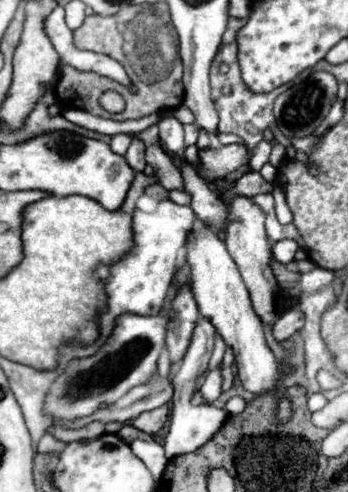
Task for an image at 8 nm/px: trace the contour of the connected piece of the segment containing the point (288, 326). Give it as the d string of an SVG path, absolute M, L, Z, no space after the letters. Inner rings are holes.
M287 311L287 313L283 313L275 321L275 325L273 325L273 337L275 337L275 341L283 343L285 339L289 339L301 327L303 327L303 315L299 311Z

